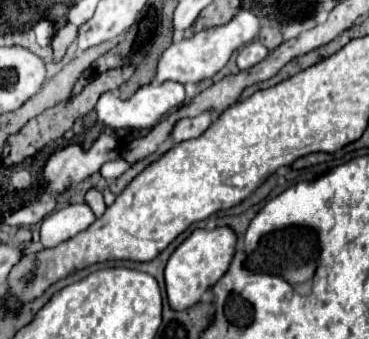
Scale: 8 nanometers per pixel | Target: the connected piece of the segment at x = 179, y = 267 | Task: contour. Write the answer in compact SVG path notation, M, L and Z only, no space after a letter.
M216 227L212 231L208 229L196 229L168 259L164 279L166 279L166 295L168 305L174 311L184 311L188 307L194 307L202 295L212 289L212 285L228 271L230 261L234 257L236 247L236 235L230 227Z

